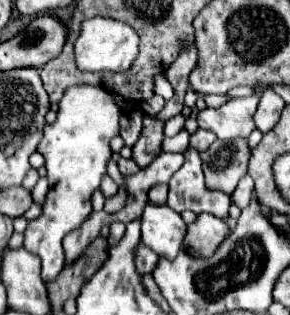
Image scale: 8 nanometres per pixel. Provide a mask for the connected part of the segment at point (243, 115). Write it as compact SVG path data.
M253 88L251 98L235 98L223 104L221 108L205 108L197 112L197 124L203 130L211 130L219 140L247 138L253 124L253 114L259 104L259 96L265 92L263 88Z

